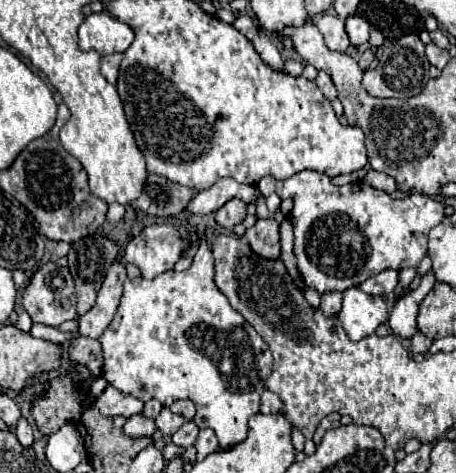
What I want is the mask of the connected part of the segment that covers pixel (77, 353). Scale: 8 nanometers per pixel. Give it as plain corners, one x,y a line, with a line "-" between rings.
80,336
76,340
70,342
70,360
72,362
82,362
88,366
88,370
92,372
92,378
98,378
102,372
102,348
100,342
94,338
86,338

